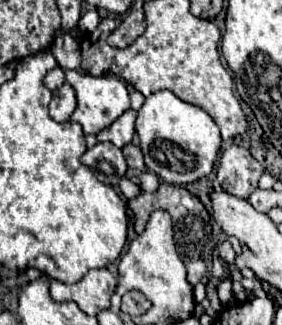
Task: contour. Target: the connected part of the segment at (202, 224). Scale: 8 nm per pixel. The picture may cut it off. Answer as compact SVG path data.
M160 184L160 188L152 194L148 192L142 192L140 196L128 200L128 206L130 210L134 212L134 230L140 234L148 222L148 216L162 208L162 210L168 210L170 216L172 216L172 222L174 222L174 242L176 242L176 250L178 250L178 256L182 258L182 262L186 264L188 268L188 282L192 286L196 286L202 276L206 274L206 262L202 260L202 252L204 252L204 246L208 244L210 240L210 234L212 234L212 224L210 224L210 214L206 210L206 206L200 202L198 196L190 194L184 186L174 186L174 184Z

